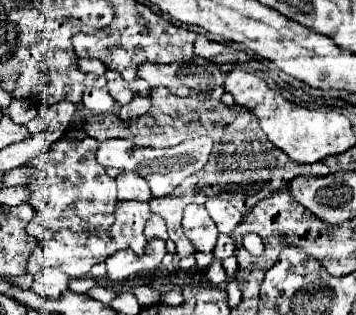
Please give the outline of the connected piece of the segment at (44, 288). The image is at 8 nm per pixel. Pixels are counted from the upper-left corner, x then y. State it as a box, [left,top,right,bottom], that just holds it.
[33,268,69,298]

